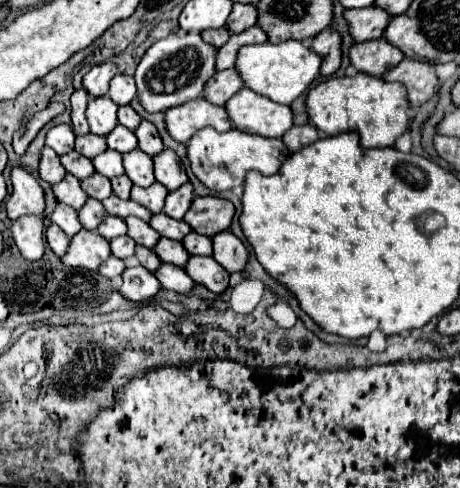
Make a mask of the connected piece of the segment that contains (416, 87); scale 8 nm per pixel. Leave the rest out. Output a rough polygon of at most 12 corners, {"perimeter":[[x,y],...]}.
{"perimeter":[[407,60],[383,78],[405,84],[411,104],[431,100],[435,64]]}

